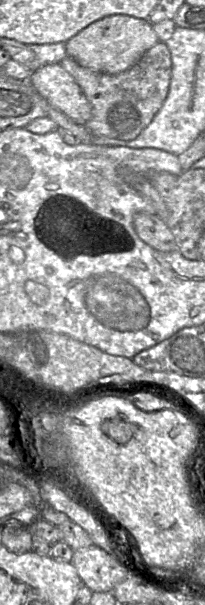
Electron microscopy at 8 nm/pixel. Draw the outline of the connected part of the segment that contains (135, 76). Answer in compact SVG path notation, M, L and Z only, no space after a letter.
M158 42L128 70L108 74L87 69L67 56L61 62L83 90L92 107L91 118L84 125L94 137L130 141L150 124L162 107L170 86L171 54L164 42Z

